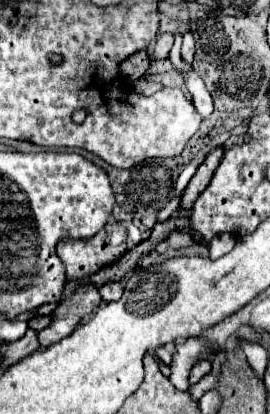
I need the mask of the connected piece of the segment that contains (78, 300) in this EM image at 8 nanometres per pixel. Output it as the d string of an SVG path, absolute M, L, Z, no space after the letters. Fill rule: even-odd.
M79 287L69 299L61 301L59 307L53 311L51 325L39 333L41 349L71 335L79 325L83 325L93 315L101 301L103 299L95 287Z

